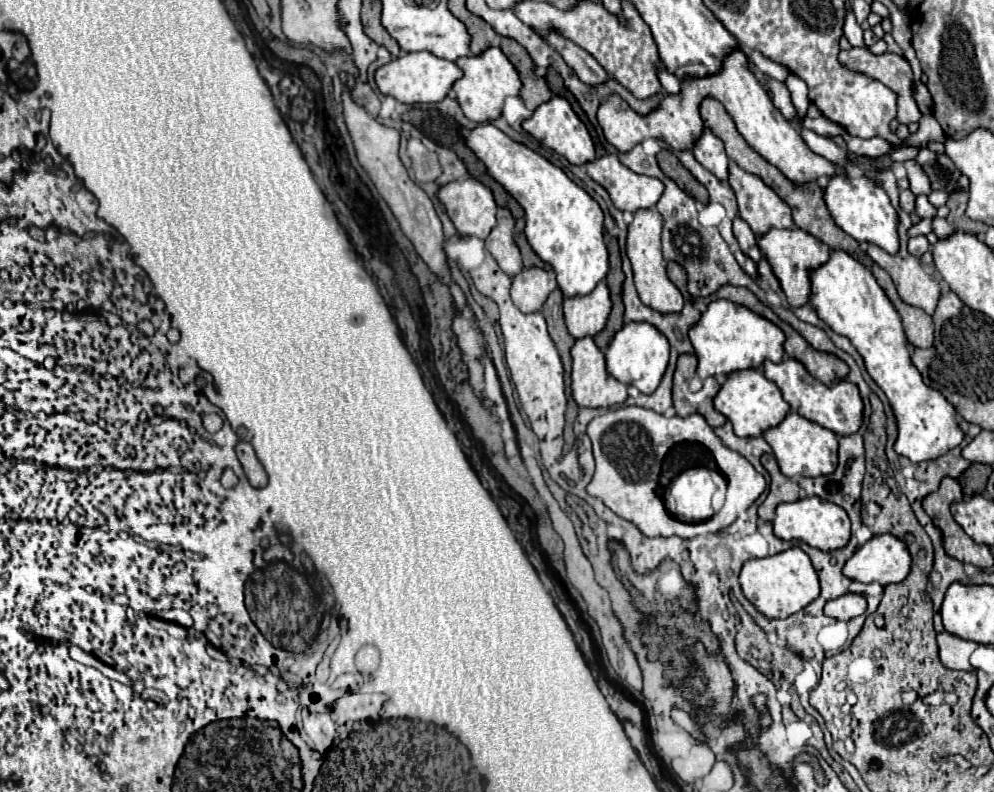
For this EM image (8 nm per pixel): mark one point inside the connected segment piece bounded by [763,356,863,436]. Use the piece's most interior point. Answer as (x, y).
(838, 408)

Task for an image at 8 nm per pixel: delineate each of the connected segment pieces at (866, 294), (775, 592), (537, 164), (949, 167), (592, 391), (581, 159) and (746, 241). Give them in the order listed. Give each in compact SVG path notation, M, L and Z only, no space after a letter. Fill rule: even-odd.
M833 250L825 264L809 272L809 280L809 304L815 308L817 316L855 344L865 360L869 376L885 392L897 420L899 434L895 440L895 452L907 456L911 462L923 462L939 458L955 448L963 440L955 408L939 392L933 392L923 384L921 374L911 364L901 318L873 274L847 252Z
M797 546L773 556L747 560L739 574L739 584L745 598L767 618L787 618L819 596L817 572L811 566L809 556Z
M491 122L467 130L465 144L485 164L487 174L525 210L525 236L537 256L553 266L563 296L571 298L593 292L609 270L607 248L603 242L603 212L599 204L561 168L531 148L511 140Z
M923 148L915 162L923 168L923 172L929 176L931 190L943 190L947 194L957 192L957 182L959 182L959 168L955 168L953 160L947 154L937 154L929 148ZM937 156L937 160L935 160Z
M591 336L577 340L571 348L573 368L571 368L571 392L573 400L583 408L609 408L613 404L623 404L627 398L627 384L621 384L605 370L605 356L595 346Z
M551 98L549 102L541 104L531 118L523 120L523 130L529 132L535 140L539 140L543 146L555 150L557 154L565 156L571 164L585 164L595 160L595 146L593 140L585 128L585 124L577 118L577 114L571 110L569 102L565 98Z
M739 216L733 220L733 234L739 242L739 248L745 256L749 256L753 262L759 262L761 260L761 250L757 246L757 240L755 240L755 234L751 232L751 228L747 226L747 222L743 222Z

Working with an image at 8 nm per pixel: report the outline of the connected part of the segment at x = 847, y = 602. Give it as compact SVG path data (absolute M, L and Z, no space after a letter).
M849 592L849 594L843 594L843 596L835 598L835 600L829 600L825 604L823 612L825 612L825 616L847 622L847 620L851 620L855 616L861 616L865 612L865 608L867 608L865 598L861 594L851 594Z

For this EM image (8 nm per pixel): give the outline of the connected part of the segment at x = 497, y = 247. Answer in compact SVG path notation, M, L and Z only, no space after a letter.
M499 208L497 212L497 226L491 230L491 234L485 240L485 248L491 252L491 256L497 260L499 268L509 274L515 276L521 272L523 262L519 256L519 248L513 240L513 226L515 220L509 214L507 208Z

